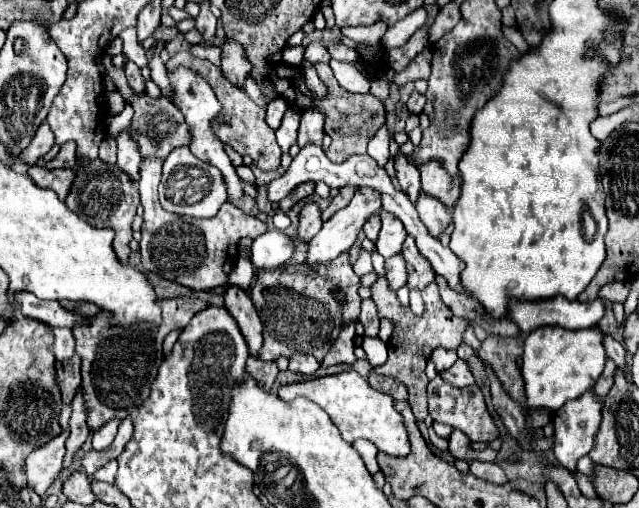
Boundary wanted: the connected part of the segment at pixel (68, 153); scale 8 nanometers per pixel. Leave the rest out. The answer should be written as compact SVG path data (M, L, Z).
M69 141L59 150L59 154L47 164L49 170L58 169L65 167L66 162L68 162L68 167L73 168L76 164L76 148L77 145L73 141Z

